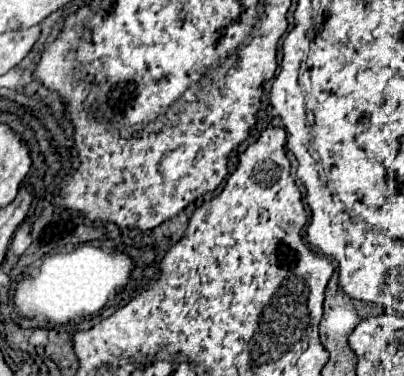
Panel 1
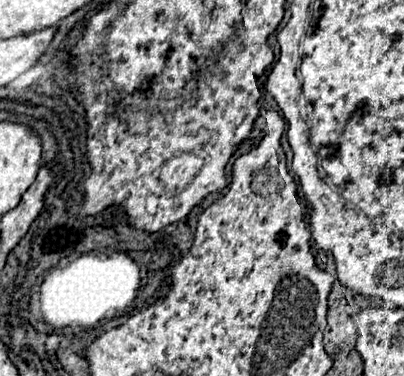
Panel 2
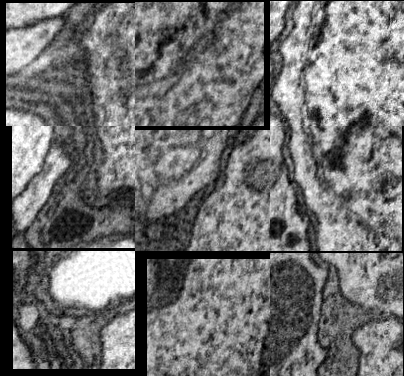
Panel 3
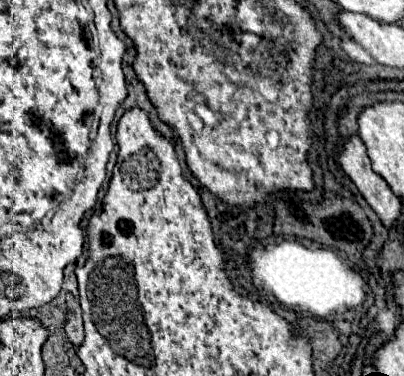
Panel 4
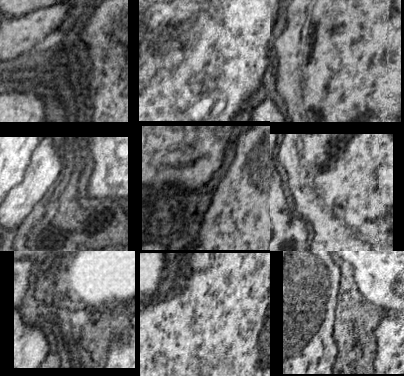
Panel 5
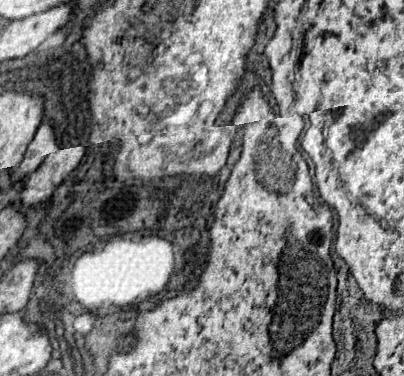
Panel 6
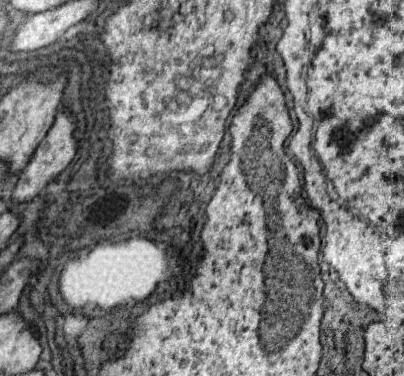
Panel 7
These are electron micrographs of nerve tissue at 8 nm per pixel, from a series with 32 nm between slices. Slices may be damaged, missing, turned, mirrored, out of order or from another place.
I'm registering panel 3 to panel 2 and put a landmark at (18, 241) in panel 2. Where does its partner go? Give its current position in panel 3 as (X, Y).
(26, 229)

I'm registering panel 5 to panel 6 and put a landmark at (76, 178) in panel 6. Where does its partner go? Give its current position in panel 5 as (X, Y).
(55, 192)

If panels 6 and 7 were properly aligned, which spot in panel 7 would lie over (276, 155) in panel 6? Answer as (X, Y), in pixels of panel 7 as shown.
(263, 158)

